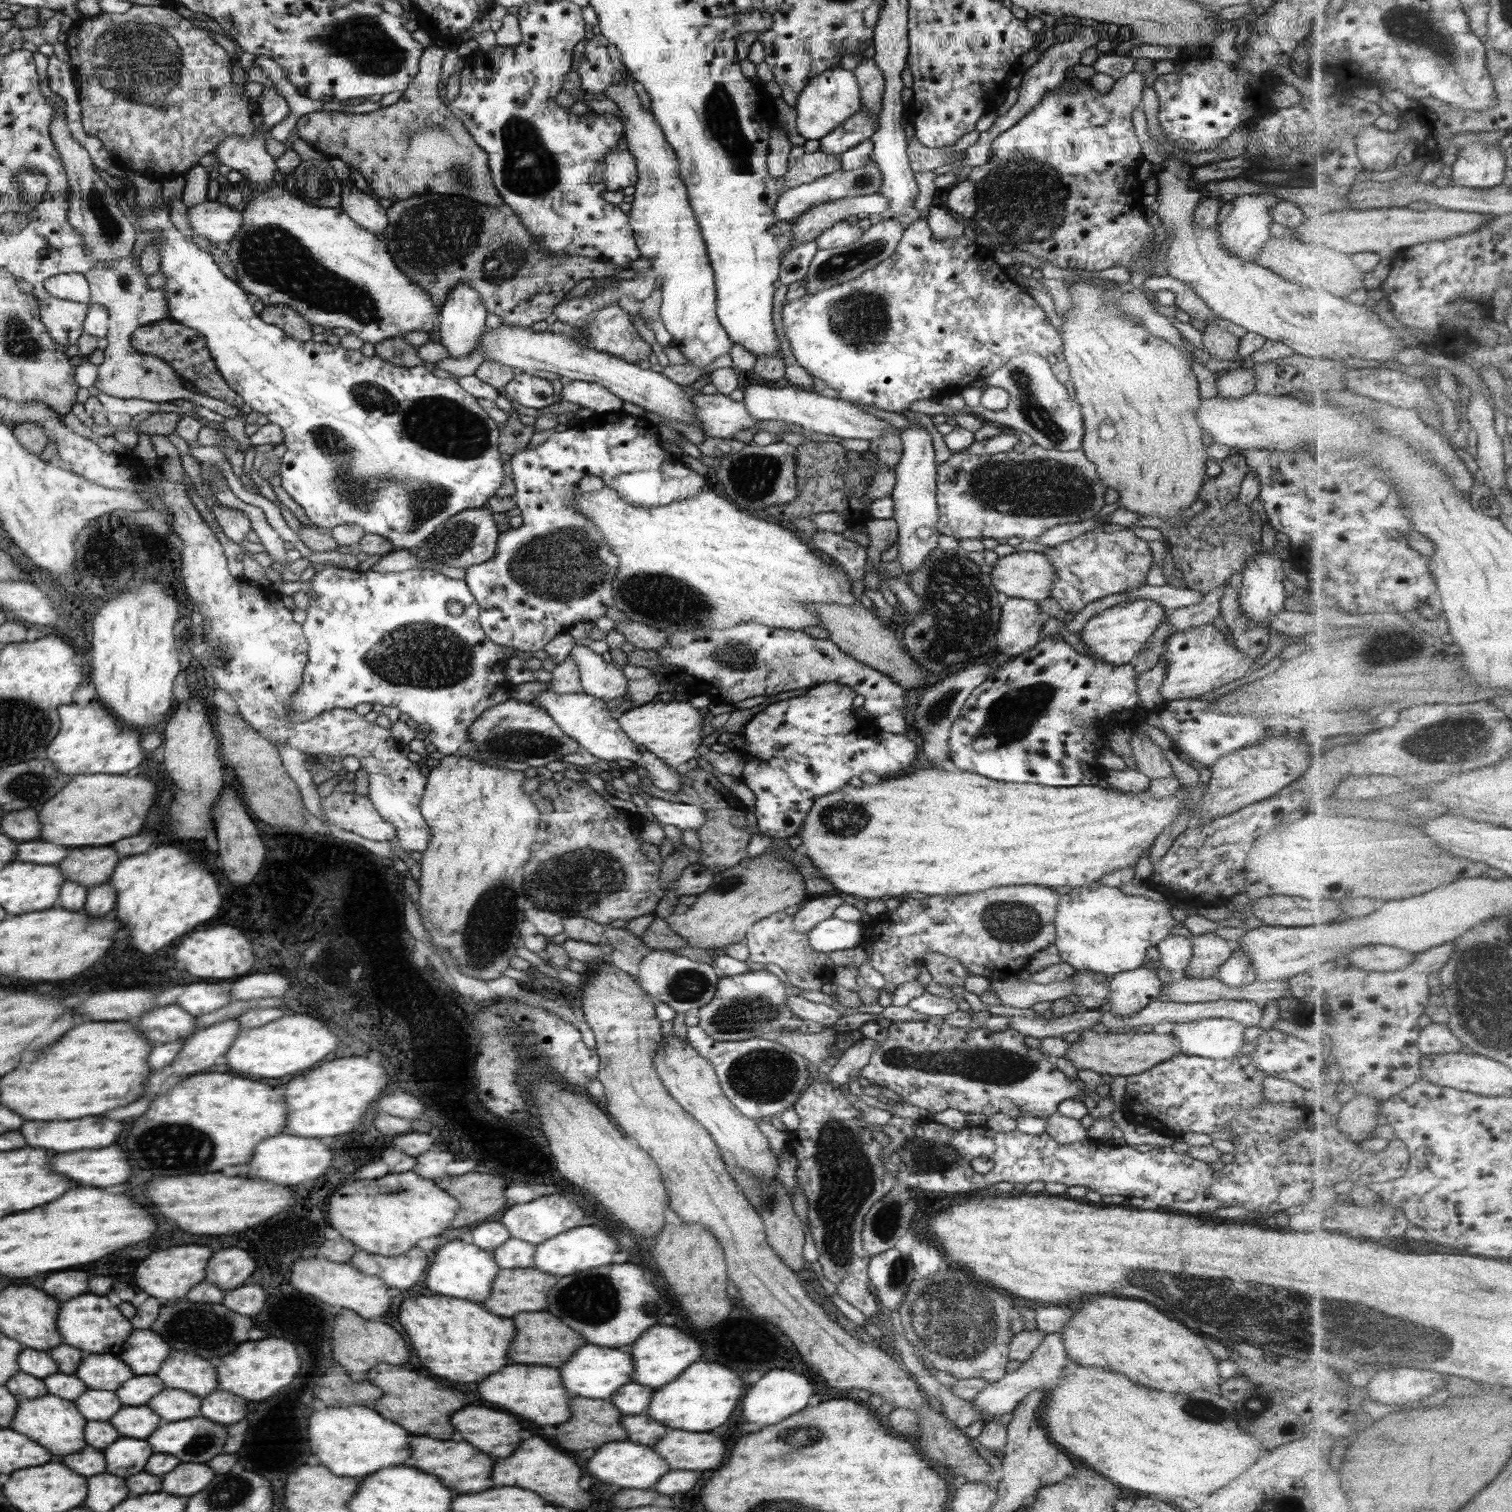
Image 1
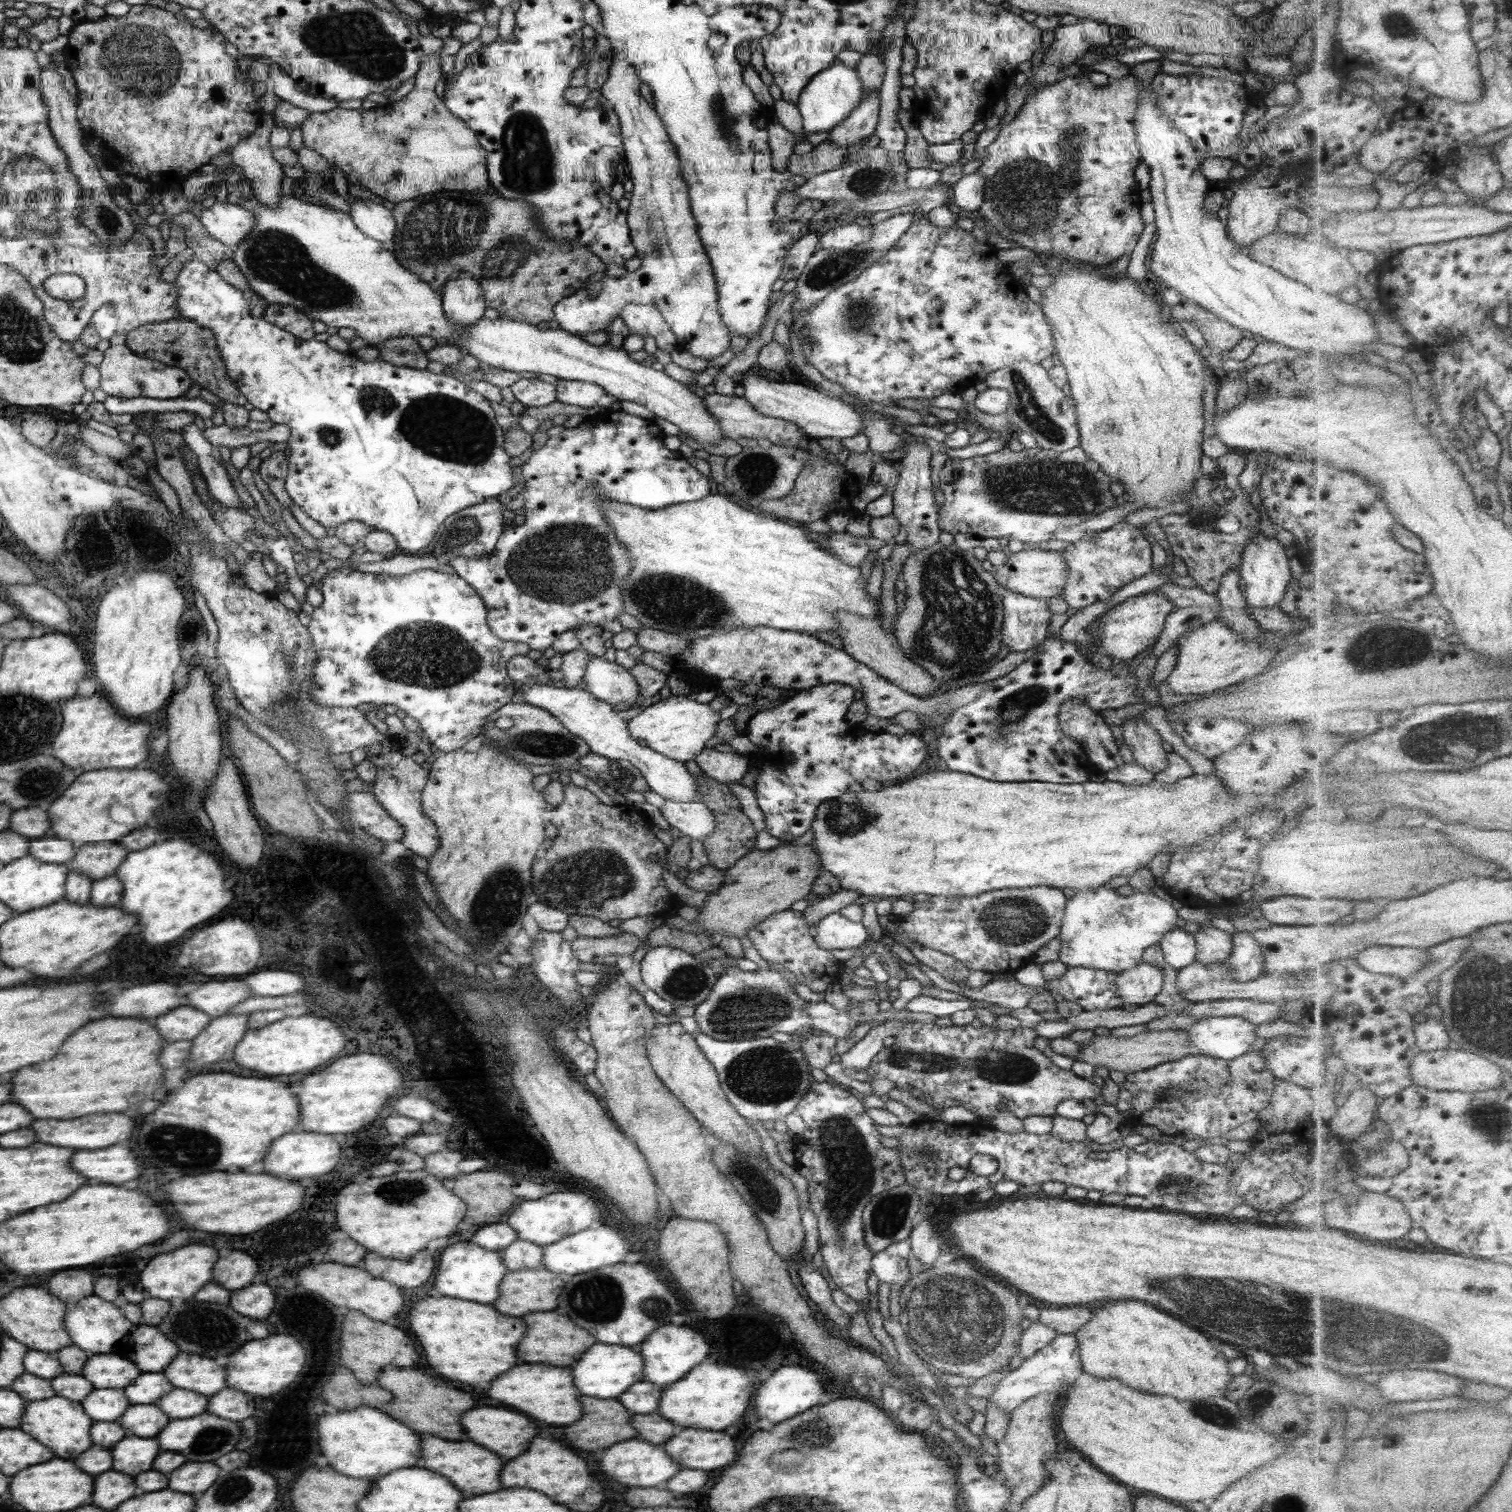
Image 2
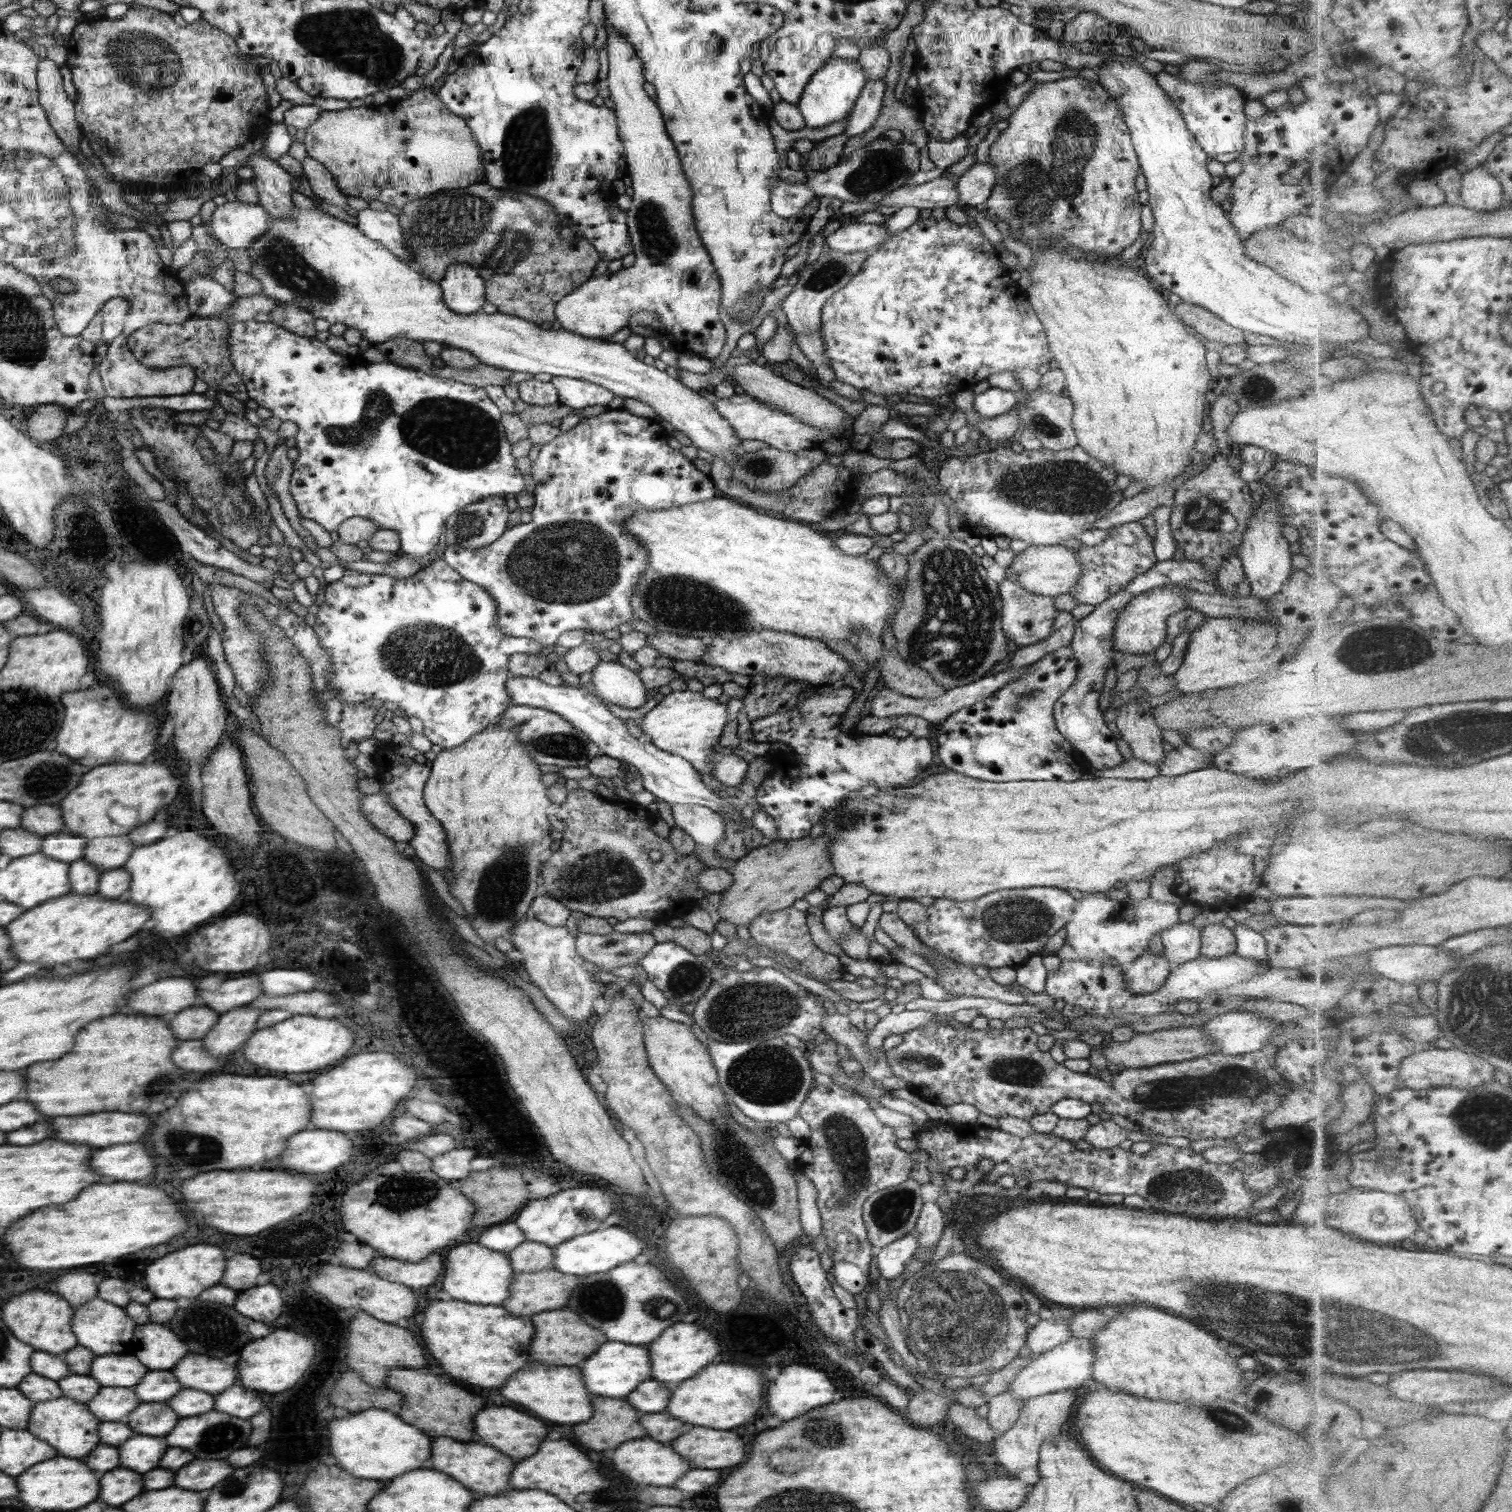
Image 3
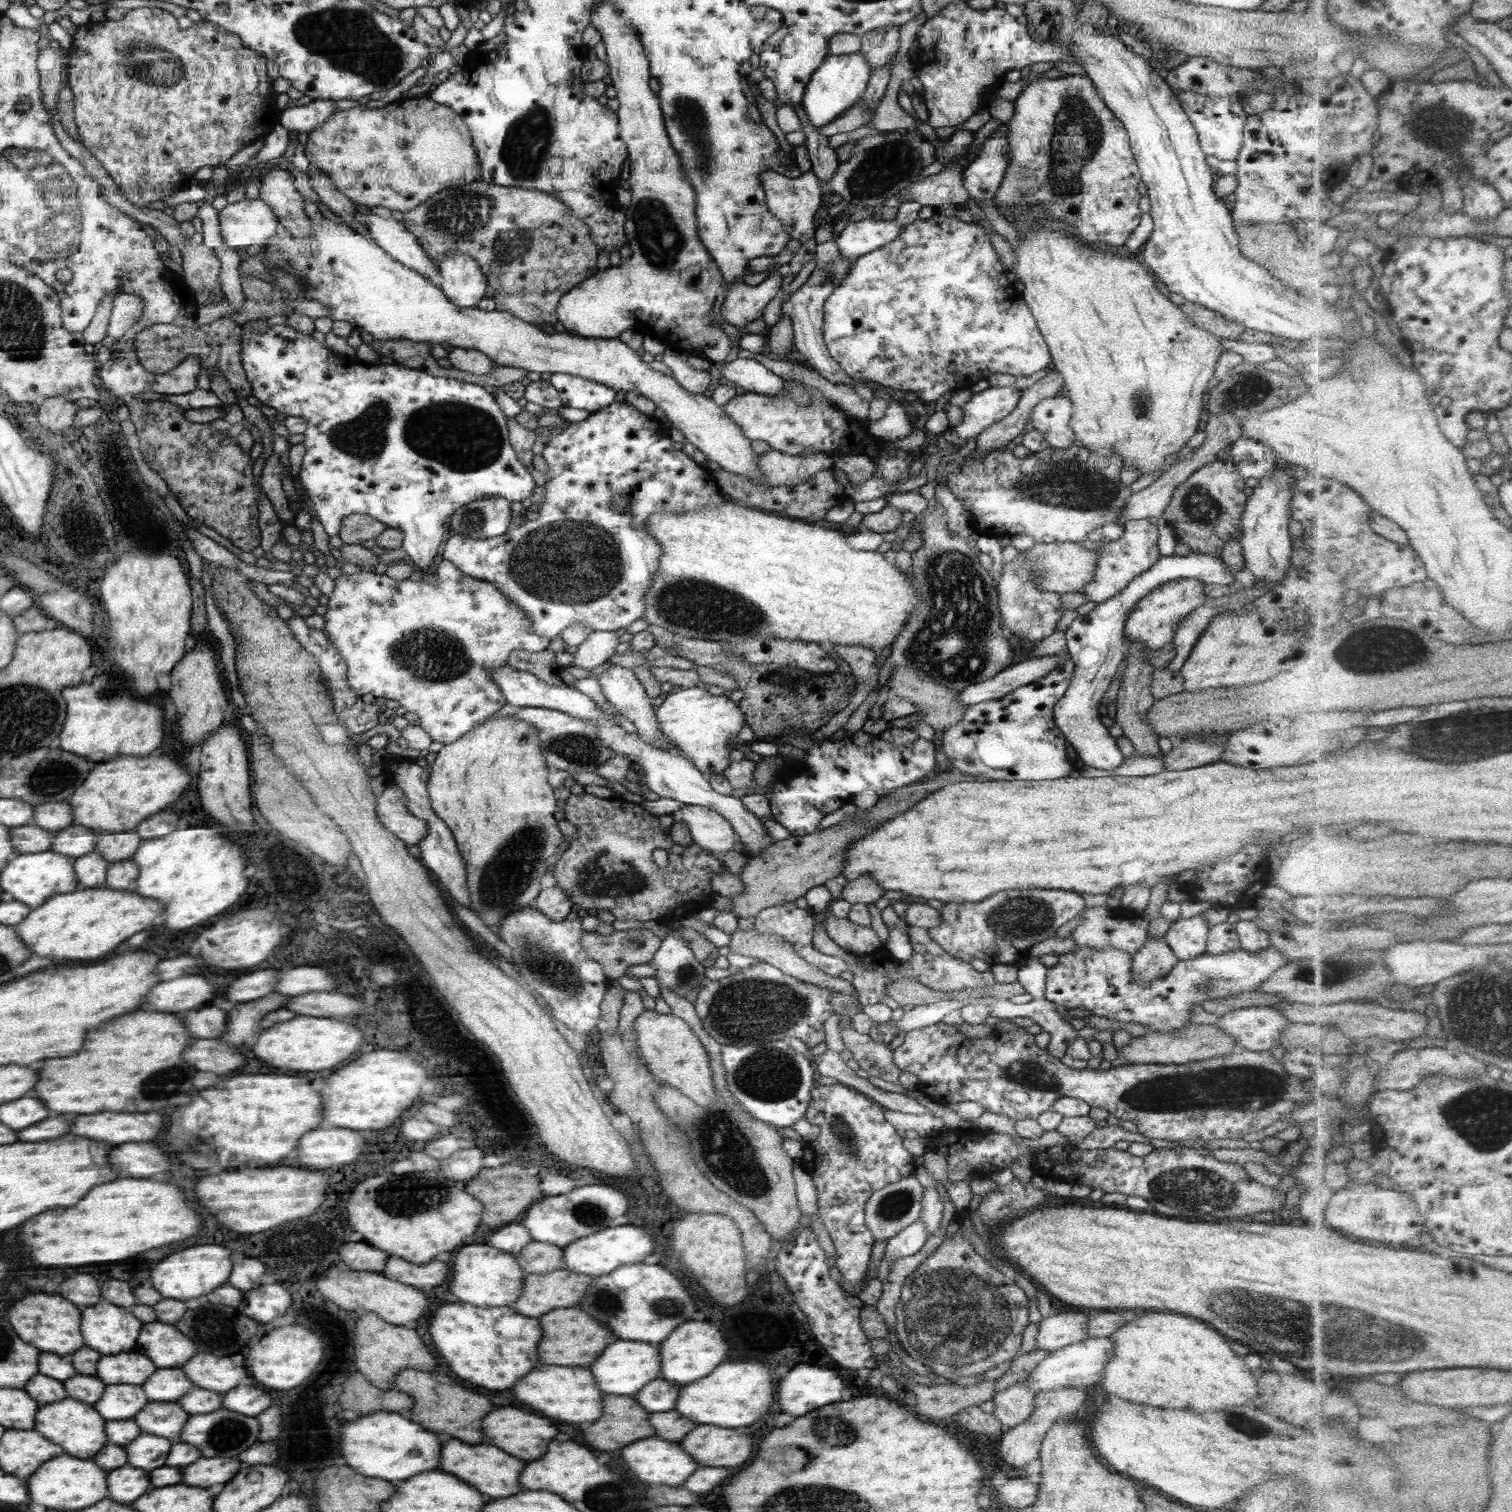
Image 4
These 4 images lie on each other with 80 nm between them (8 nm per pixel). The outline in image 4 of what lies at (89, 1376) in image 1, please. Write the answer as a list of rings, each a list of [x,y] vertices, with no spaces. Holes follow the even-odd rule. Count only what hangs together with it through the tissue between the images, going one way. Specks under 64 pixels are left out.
[[[135,1350],[101,1356],[98,1378],[104,1384],[144,1384],[159,1369],[148,1356]]]

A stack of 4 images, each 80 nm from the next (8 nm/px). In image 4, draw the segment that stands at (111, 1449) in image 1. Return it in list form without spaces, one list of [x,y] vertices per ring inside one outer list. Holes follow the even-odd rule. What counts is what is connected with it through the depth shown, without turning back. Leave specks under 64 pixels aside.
[[[140,1434],[128,1444],[128,1464],[142,1470],[154,1470],[164,1466],[172,1442],[154,1434]]]

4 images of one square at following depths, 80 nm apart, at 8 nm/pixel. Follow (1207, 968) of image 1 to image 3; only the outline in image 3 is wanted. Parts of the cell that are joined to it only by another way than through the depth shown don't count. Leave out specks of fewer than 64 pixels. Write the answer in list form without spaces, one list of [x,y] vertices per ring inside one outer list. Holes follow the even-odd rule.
[[[1222,923],[1208,924],[1202,928],[1200,955],[1222,958],[1234,954],[1236,947],[1233,930]]]

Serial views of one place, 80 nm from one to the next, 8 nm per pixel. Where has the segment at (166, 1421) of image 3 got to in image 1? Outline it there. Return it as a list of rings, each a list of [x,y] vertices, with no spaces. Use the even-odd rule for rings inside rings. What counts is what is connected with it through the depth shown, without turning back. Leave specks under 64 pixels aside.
[[[124,1406],[108,1420],[116,1426],[122,1437],[148,1438],[162,1421],[150,1406]]]

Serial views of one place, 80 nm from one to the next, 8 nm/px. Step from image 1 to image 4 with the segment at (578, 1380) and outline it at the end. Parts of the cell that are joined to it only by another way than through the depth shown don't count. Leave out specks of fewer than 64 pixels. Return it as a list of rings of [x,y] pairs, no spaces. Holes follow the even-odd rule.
[[[616,1340],[610,1344],[602,1356],[592,1364],[594,1378],[598,1382],[598,1388],[608,1394],[622,1394],[634,1396],[640,1392],[646,1384],[656,1379],[662,1379],[661,1356],[659,1355],[657,1343],[646,1344],[646,1342],[626,1342]]]

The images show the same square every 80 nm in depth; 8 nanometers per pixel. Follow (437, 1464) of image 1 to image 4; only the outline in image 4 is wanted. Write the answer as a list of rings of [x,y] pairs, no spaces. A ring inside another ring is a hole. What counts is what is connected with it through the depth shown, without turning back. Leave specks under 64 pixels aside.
[[[448,1440],[442,1442],[442,1470],[450,1474],[458,1474],[464,1482],[470,1482],[472,1486],[478,1486],[482,1494],[488,1494],[492,1498],[506,1498],[522,1492],[518,1484],[518,1476],[522,1468],[526,1466],[524,1460],[518,1460],[504,1450],[496,1446],[484,1446],[484,1444],[466,1444],[462,1440]]]

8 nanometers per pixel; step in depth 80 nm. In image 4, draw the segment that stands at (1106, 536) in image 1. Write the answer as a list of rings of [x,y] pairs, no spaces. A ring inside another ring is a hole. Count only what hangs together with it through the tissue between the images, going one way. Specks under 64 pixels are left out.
[[[1127,520],[1124,524],[1124,534],[1117,540],[1108,540],[1102,547],[1095,550],[1099,556],[1093,581],[1082,590],[1092,602],[1106,602],[1106,599],[1116,596],[1124,590],[1128,583],[1139,574],[1146,572],[1161,557],[1158,550],[1159,532],[1152,520]]]

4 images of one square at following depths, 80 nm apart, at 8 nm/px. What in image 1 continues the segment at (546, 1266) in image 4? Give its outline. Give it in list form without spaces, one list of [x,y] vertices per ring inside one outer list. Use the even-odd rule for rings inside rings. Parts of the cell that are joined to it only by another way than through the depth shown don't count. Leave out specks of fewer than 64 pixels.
[[[509,1238],[502,1246],[495,1248],[495,1261],[502,1269],[530,1268],[534,1264],[535,1244]]]

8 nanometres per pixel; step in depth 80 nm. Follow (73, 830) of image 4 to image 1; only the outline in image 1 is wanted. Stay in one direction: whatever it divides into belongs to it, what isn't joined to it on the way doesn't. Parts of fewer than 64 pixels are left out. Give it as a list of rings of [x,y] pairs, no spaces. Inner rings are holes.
[[[40,839],[20,842],[17,855],[13,861],[58,865],[69,856],[69,849],[67,846]]]

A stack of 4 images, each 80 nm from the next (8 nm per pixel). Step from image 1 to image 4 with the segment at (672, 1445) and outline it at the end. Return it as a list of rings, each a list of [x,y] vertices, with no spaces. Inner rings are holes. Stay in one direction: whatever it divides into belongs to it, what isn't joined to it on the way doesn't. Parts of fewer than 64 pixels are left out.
[[[696,1426],[684,1440],[682,1448],[704,1466],[740,1466],[752,1458],[754,1440],[730,1428]]]

